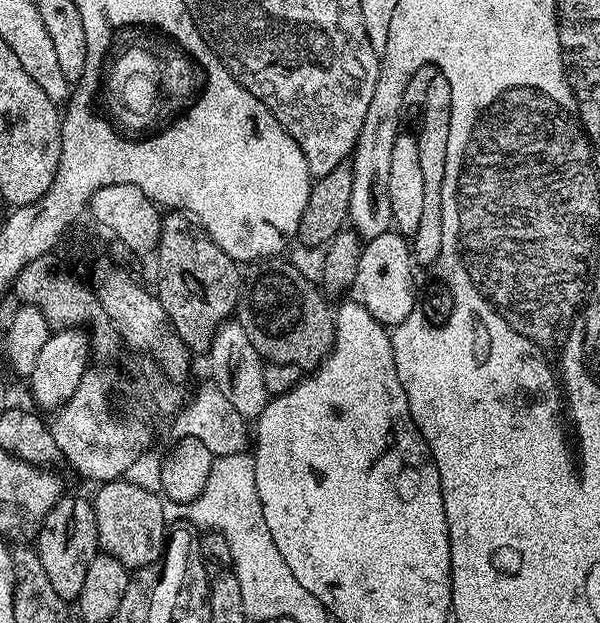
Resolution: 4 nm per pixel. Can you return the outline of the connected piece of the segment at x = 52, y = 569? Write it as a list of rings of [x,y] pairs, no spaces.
[[[60,498],[49,516],[45,516],[37,535],[37,551],[41,564],[45,567],[57,596],[68,600],[78,599],[85,584],[85,572],[89,572],[89,564],[95,559],[98,550],[99,537],[94,505],[88,499],[86,502],[83,498]]]

